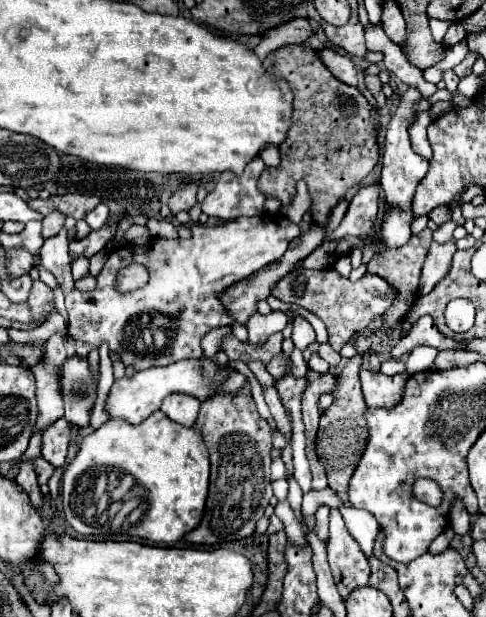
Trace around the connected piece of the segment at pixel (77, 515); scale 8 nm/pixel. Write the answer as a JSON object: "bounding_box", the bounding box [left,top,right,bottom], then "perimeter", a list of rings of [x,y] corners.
{"bounding_box":[60,411,210,545],"perimeter":[[[154,411],[140,425],[130,425],[114,419],[106,421],[100,429],[86,435],[76,457],[66,465],[60,487],[66,523],[76,533],[92,535],[92,531],[96,531],[96,519],[90,517],[92,505],[96,505],[96,499],[104,493],[104,487],[108,487],[110,473],[128,473],[120,479],[120,483],[126,483],[120,485],[125,486],[111,493],[112,501],[121,500],[125,487],[129,491],[136,483],[142,485],[148,493],[148,511],[144,513],[140,523],[130,527],[132,537],[170,545],[182,539],[184,533],[192,531],[196,523],[200,523],[200,515],[204,511],[208,495],[210,461],[208,449],[198,431],[174,423],[162,411]]]}

